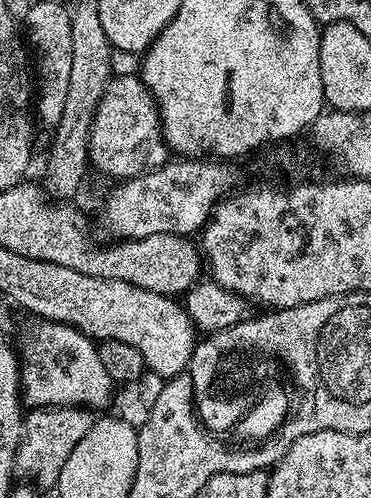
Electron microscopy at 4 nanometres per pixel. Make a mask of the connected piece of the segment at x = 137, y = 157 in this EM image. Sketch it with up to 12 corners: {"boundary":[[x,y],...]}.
{"boundary":[[141,76],[111,80],[90,124],[90,160],[114,179],[168,160]]}

